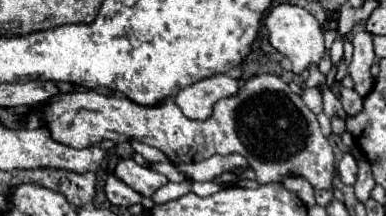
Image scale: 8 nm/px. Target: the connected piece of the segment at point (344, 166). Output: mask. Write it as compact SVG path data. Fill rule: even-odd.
M346 153L342 157L342 161L338 163L338 175L340 175L344 185L354 185L354 181L356 181L356 159L350 153Z

